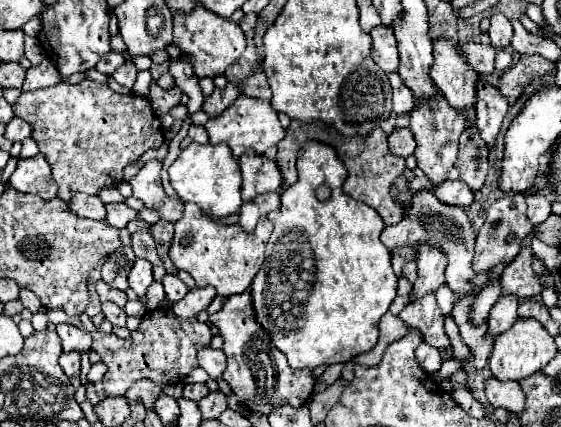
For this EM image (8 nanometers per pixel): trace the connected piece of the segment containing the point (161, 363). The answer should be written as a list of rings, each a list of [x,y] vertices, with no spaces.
[[[46,308],[48,320],[52,324],[72,324],[78,328],[86,329],[92,336],[92,350],[100,356],[100,360],[106,364],[106,374],[104,374],[104,392],[106,396],[124,396],[124,392],[130,388],[130,384],[134,380],[140,378],[150,378],[154,382],[164,382],[164,384],[176,384],[180,382],[194,366],[196,366],[196,352],[204,346],[210,344],[212,332],[208,328],[208,324],[198,322],[196,318],[190,320],[180,320],[178,316],[174,316],[172,310],[150,310],[142,322],[140,328],[132,332],[130,338],[122,340],[116,334],[108,334],[102,336],[85,313],[78,316],[68,316],[62,308]]]

